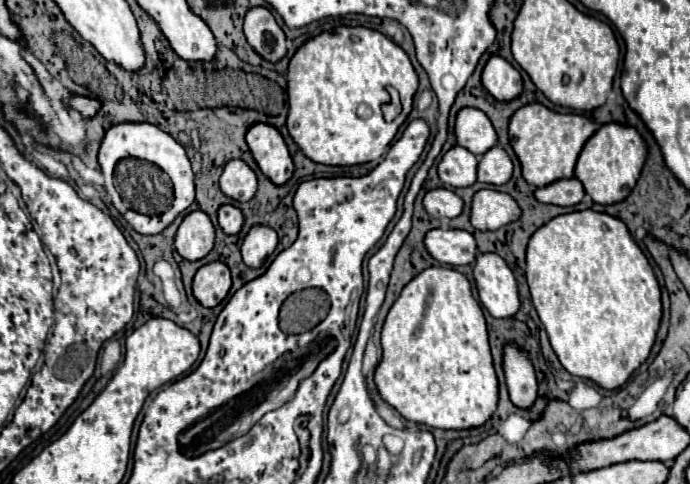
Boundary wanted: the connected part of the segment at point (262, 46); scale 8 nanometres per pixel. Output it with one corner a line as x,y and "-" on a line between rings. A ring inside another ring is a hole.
250,8
246,12
244,34
254,52
272,64
280,62
288,52
284,30
266,8

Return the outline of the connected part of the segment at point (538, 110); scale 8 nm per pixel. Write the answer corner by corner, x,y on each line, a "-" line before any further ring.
528,104
510,118
510,144
522,164
524,180
536,188
544,188
562,178
572,178
578,154
594,132
596,126
590,118
558,114
542,104

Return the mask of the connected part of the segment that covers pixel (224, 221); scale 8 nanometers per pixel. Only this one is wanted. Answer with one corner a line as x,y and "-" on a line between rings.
220,206
218,210
218,222
226,234
240,234
244,226
244,214
234,206

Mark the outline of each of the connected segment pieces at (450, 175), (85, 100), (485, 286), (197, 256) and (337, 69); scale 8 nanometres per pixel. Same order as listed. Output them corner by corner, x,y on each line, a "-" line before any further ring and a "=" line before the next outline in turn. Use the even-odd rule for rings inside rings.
462,146
448,150
438,166
440,180
452,188
466,188
476,182
478,158
=
68,94
66,104
68,104
70,110
82,114
84,120
94,118
100,110
100,102
96,98
88,98
88,96
80,96
80,94
=
478,254
474,280
482,306
494,318
512,318
518,312
520,298
516,278
498,254
=
202,210
190,212
178,228
174,246
176,246
176,252
190,262
196,262
208,256
214,246
214,226
208,214
=
338,28
334,32
322,32
320,36
308,40
292,56
288,66
288,132
298,144
298,148
318,164
328,166
356,166
378,160
394,140
398,128
404,124
412,112
412,100
418,90
418,74
408,58
408,54
384,34
370,28
-
352,36
358,36
358,42
352,42
-
386,86
394,86
400,92
402,112
394,122
386,122
382,106
390,102

